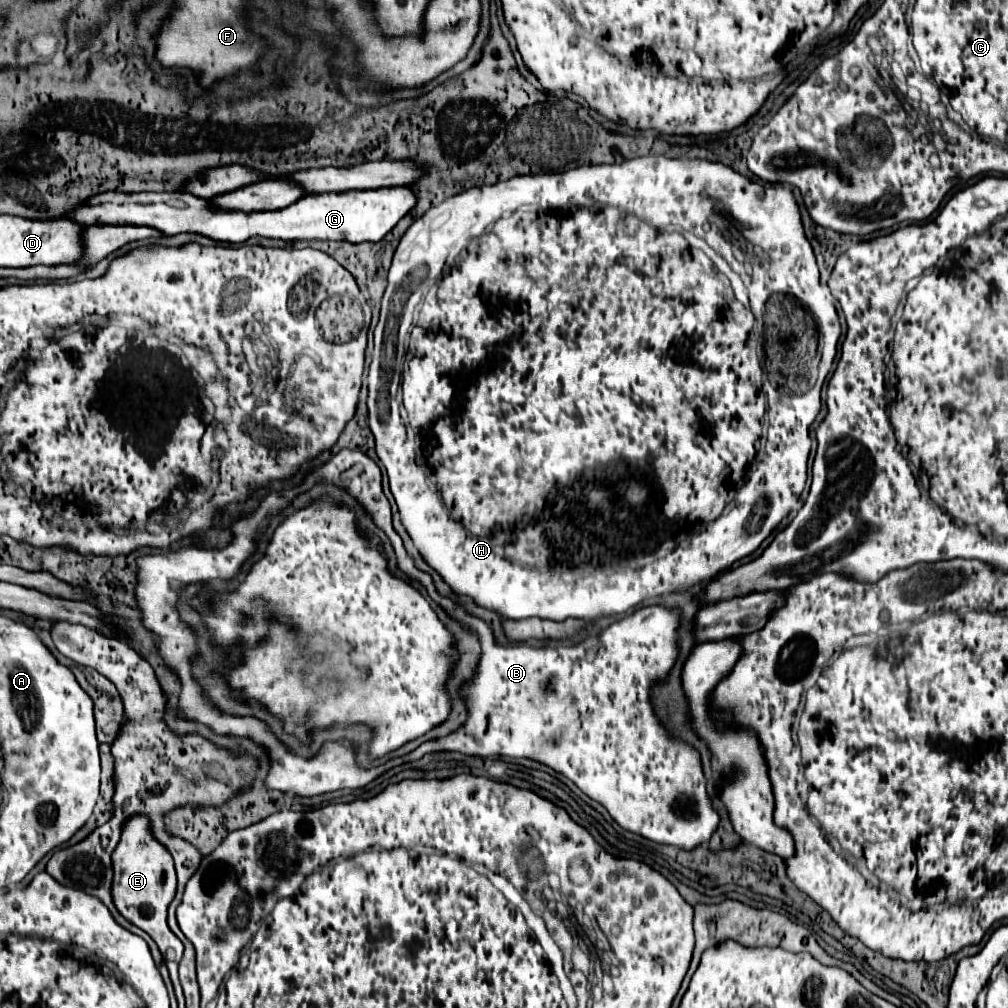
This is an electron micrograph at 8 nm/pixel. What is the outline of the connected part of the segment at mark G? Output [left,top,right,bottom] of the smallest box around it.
[69,186,417,244]

